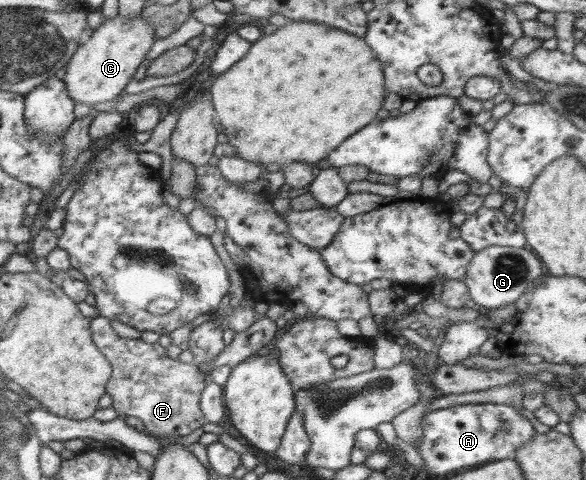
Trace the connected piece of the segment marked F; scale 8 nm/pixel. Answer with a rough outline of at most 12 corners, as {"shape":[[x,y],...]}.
{"shape":[[90,322],[112,368],[105,392],[145,434],[187,436],[206,418],[206,373],[164,346]]}

